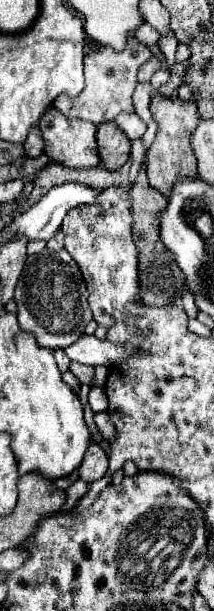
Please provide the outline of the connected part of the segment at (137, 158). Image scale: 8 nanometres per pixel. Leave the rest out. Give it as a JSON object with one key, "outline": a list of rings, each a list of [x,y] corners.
{"outline":[[[138,139],[132,142],[131,155],[130,155],[132,159],[132,165],[130,167],[130,173],[129,173],[130,177],[129,181],[131,185],[135,183],[136,178],[138,176],[138,172],[143,162],[144,152],[145,149],[142,143],[142,139]]]}

